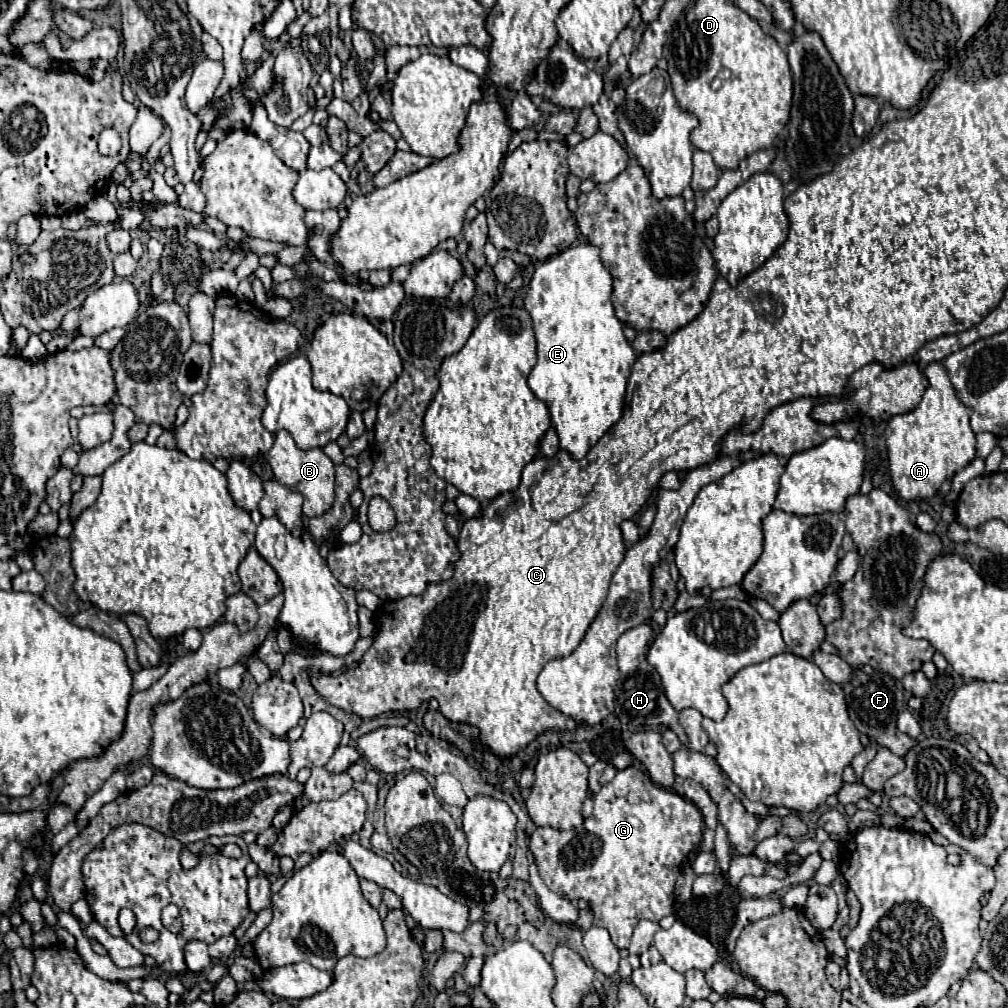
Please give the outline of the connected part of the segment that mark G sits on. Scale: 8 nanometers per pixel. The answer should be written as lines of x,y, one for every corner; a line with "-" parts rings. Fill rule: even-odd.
637,767
617,771
613,781
603,785
593,797
593,803
593,815
585,819
581,831
567,831
569,839
565,839
565,831
561,829
535,827
529,837
529,847
547,887
557,895
587,899
595,915
593,925
605,927
611,935
611,941
619,949
625,949
629,947
633,929
641,919
659,921
661,917
673,913
675,879
685,859
699,849
703,839
703,817
691,801
687,803
675,791
655,785
649,775

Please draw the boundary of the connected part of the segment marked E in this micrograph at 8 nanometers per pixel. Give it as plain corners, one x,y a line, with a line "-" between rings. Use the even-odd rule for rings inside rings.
579,243
563,251
559,257
551,257
541,265
535,265
535,273
525,295
525,309
533,319
537,337
537,365
529,373
527,383
529,389
549,407
561,449
569,451
575,459
583,459
585,453
609,431
609,427
621,419
627,379
637,359
633,347
623,335
623,323
615,315
611,303
611,273
605,269
599,251
601,249
595,245

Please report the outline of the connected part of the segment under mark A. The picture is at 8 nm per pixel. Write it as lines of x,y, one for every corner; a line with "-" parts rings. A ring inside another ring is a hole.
933,361
923,369
929,381
919,405
901,415
893,415
885,427
889,469
893,485
903,499
931,499
941,483
969,465
975,457
975,433
969,427
971,409
959,401
943,363

